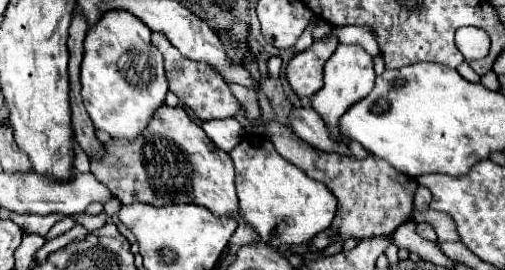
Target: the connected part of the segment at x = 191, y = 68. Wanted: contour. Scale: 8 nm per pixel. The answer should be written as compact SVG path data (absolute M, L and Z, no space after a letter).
M153 32L151 34L151 44L155 48L159 48L159 52L165 58L165 76L169 82L169 90L177 94L177 98L193 110L193 114L199 120L213 120L213 118L229 118L235 116L241 106L239 102L235 102L235 96L231 94L229 86L223 82L221 74L217 74L211 66L203 64L203 62L193 62L185 56L181 56L181 52L165 38L165 34L161 32Z

